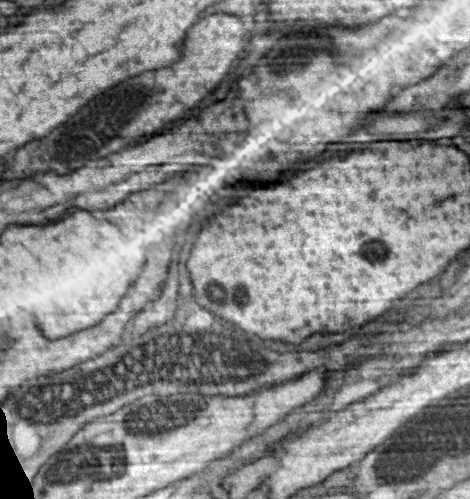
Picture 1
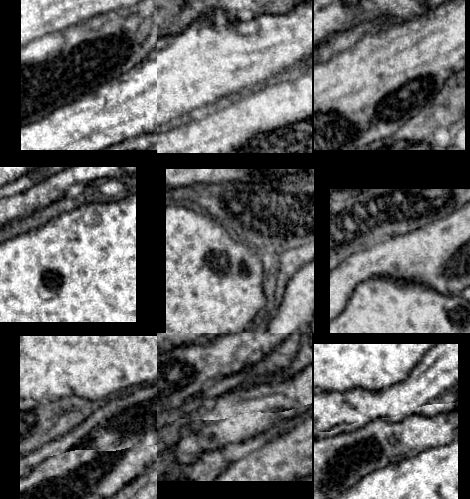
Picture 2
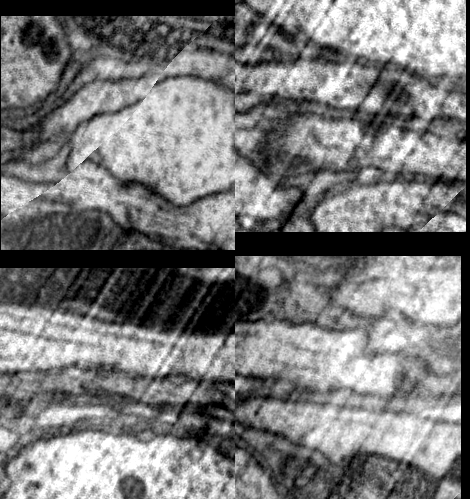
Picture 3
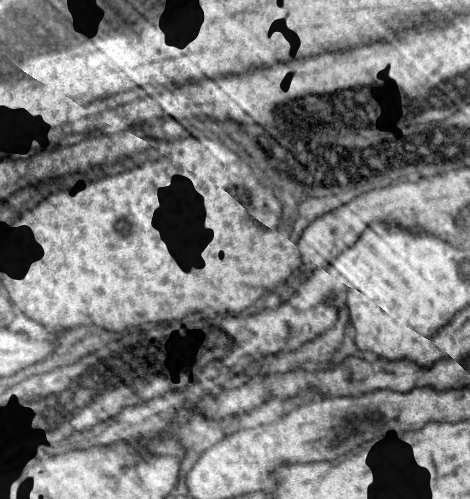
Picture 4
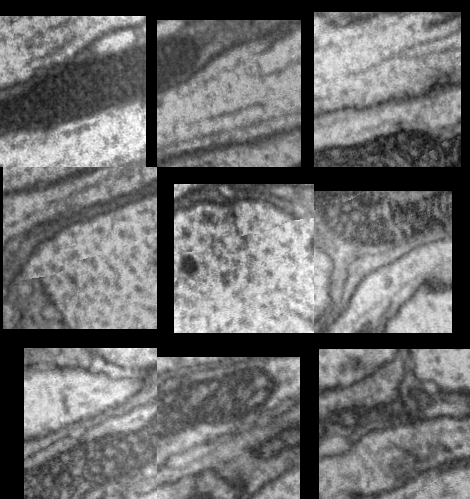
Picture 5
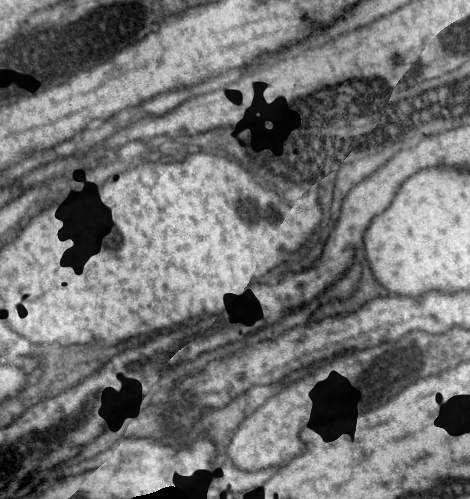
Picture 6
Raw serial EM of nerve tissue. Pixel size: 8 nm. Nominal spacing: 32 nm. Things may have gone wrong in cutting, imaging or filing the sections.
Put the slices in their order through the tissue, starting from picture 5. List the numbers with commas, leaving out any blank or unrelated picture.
5, 4, 2, 6, 3, 1

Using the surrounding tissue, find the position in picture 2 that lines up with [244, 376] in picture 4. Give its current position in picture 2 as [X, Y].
[211, 401]

